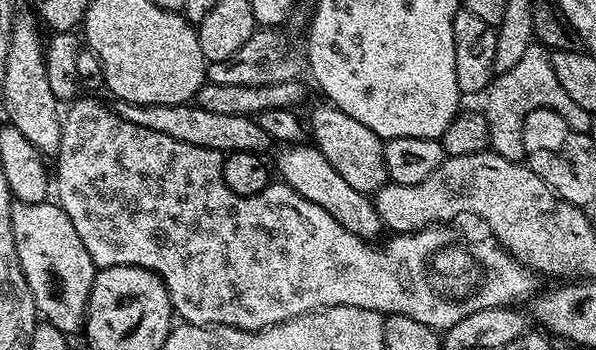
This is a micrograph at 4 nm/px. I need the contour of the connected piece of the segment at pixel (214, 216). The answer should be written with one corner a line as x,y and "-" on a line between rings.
80,96
75,99
67,107
66,113
61,121
61,144
58,151
54,155
56,161
56,172
54,168
54,198
60,207
66,212
66,216
70,216
70,224
74,224
74,229
78,231
78,240
82,240
82,244
86,244
86,252
90,252
90,260
97,268
105,266
137,266
138,268
146,268
150,272
159,274
164,281
164,287
168,290
168,295
172,301
173,311
185,322
195,322
201,326
233,326
239,330
264,330
268,326
277,326
280,322
285,322
291,318
297,318
303,314
309,314
312,310
325,310
328,306
357,306
358,308
370,308
374,312
383,314
401,314
402,316
410,316
410,320
418,320
418,324
426,324
431,330
443,332
449,330
454,324
458,324
458,320
463,320
465,316
470,316
474,312
482,312
482,308
498,308
499,306
512,306
520,304
520,301
531,299
537,293
536,281
537,275
533,271
520,265
517,258
512,257
495,238
491,236
483,236
477,242
463,242
458,235
452,231
453,227
448,224
433,224
427,226
425,230
415,230
413,234
392,234
389,237
389,242
384,247
376,246
375,241
359,238
354,236
354,232
346,232
346,228
342,228
342,224
338,224
338,220
334,220
334,216
330,216
330,212
326,212
326,208
318,208
318,204
310,204
310,200
306,200
306,196
298,196
298,192
294,192
289,186
283,184
269,184
266,188
262,188
262,192
258,192
254,196
238,196
234,192
230,192
230,188
226,188
224,177
222,176
222,168
224,167
224,154
218,151
207,150
204,147
195,147
193,144
182,143
181,140
174,140
171,136
164,136
160,132
154,132
148,128
138,127
137,124
130,124
130,120
122,120
111,109
108,110
100,102
95,102
95,97

